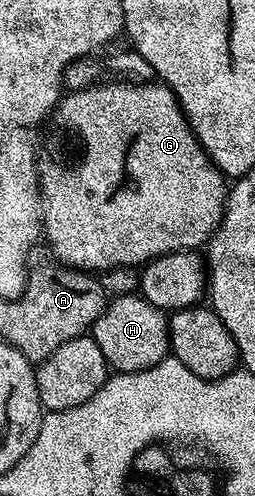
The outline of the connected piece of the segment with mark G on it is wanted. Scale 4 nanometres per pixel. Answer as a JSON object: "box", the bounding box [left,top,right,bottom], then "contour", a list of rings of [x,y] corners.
{"box":[38,81,228,273],"contour":[[[99,81],[92,87],[84,87],[81,89],[71,90],[69,93],[63,94],[58,101],[58,106],[52,112],[52,124],[54,128],[50,131],[50,155],[46,153],[39,154],[38,157],[38,193],[42,196],[42,226],[44,228],[45,242],[50,242],[50,247],[55,251],[57,262],[73,267],[79,271],[87,273],[101,273],[107,271],[110,267],[132,267],[137,268],[139,265],[145,265],[151,259],[158,259],[161,255],[167,255],[173,251],[192,251],[202,249],[210,242],[210,238],[214,235],[214,230],[220,225],[222,214],[226,212],[226,196],[228,194],[228,179],[222,174],[221,169],[216,166],[208,157],[208,153],[200,145],[200,141],[195,137],[193,129],[190,128],[190,122],[186,119],[186,114],[182,112],[182,106],[178,104],[178,98],[172,93],[172,89],[167,87],[161,81],[110,81],[114,83],[106,83],[107,81]]]}

